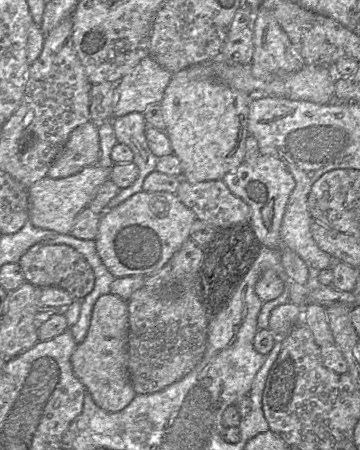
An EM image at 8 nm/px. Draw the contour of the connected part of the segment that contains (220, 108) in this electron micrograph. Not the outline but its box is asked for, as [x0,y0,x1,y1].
[160,68,250,182]

